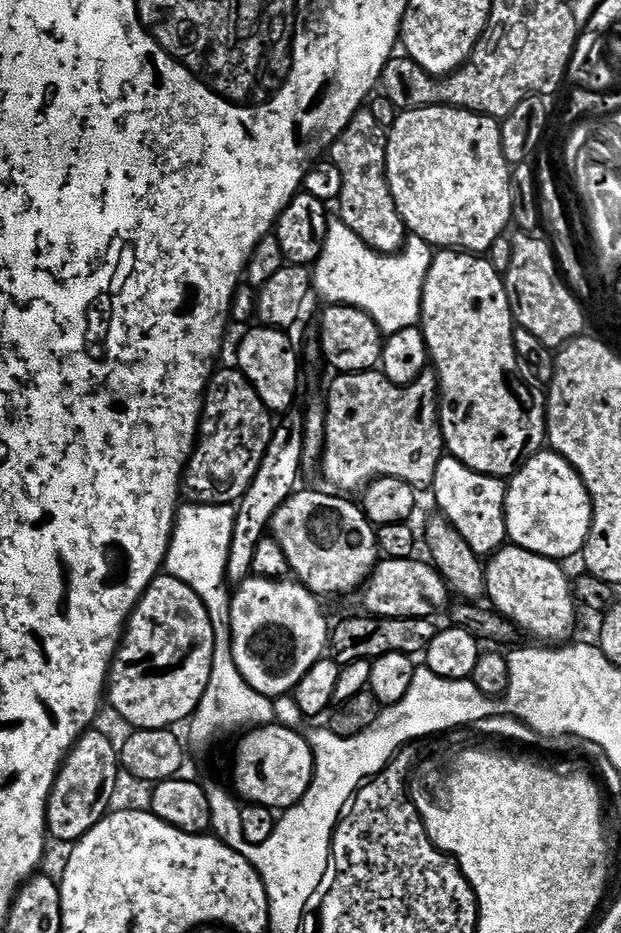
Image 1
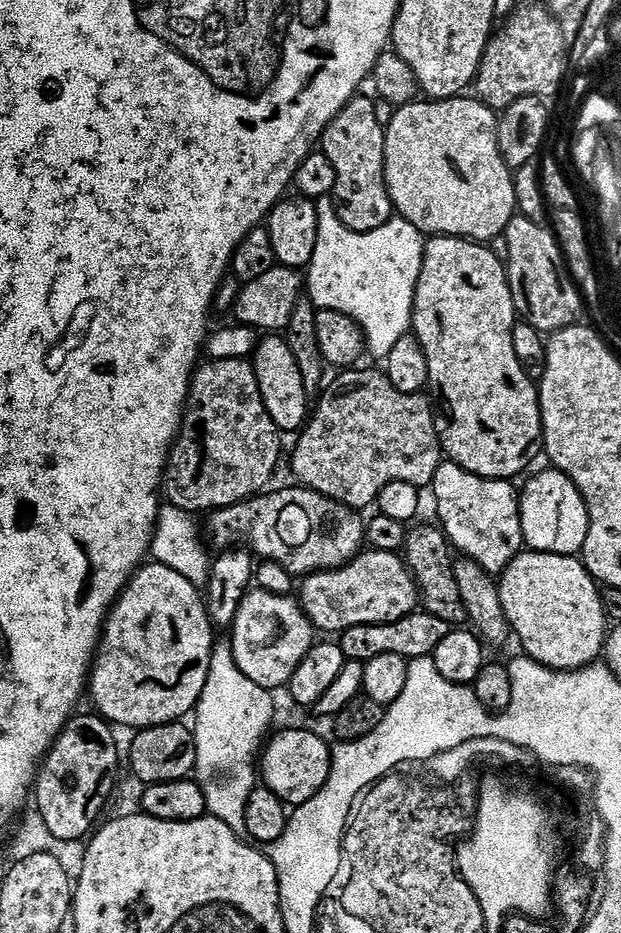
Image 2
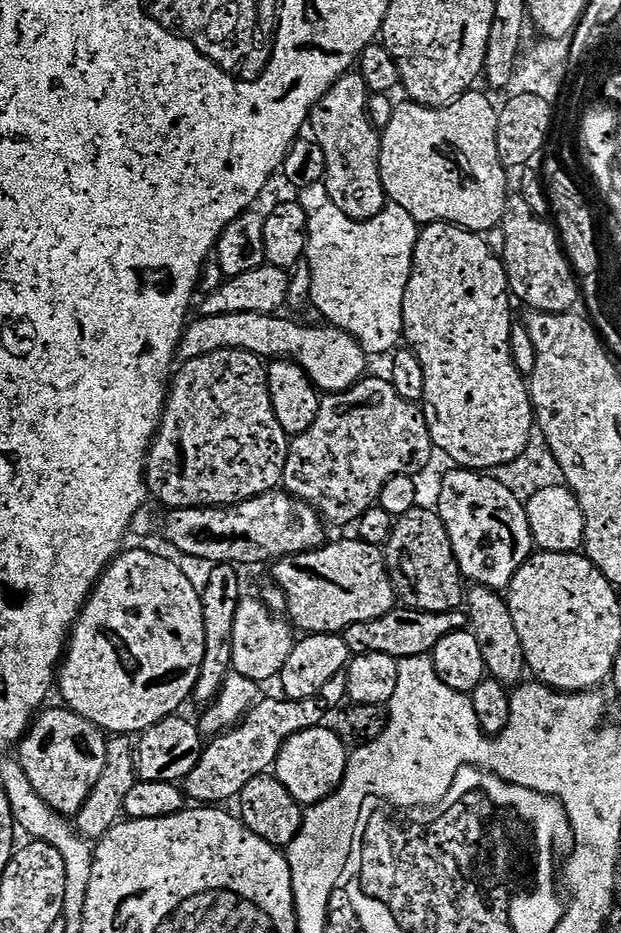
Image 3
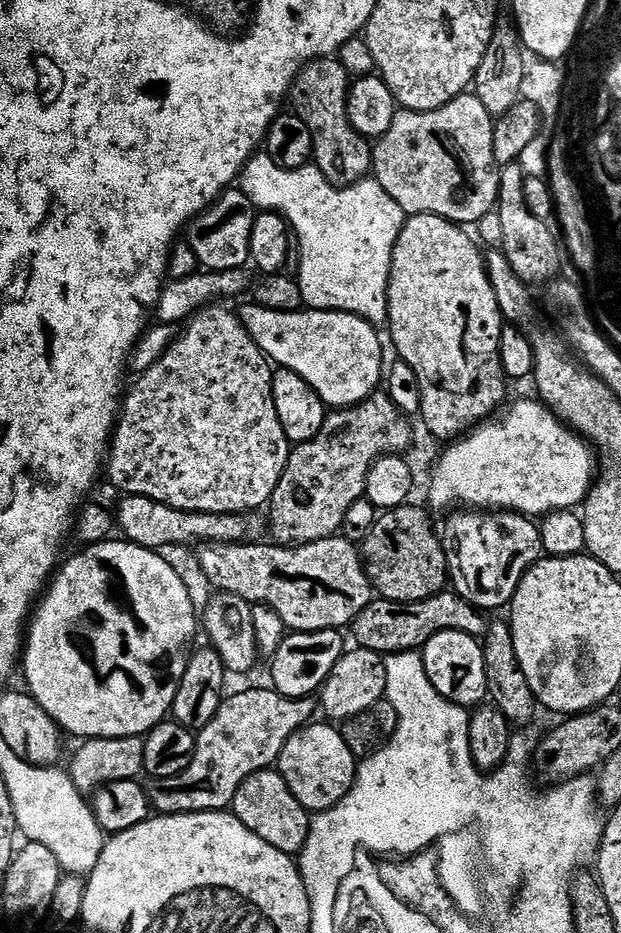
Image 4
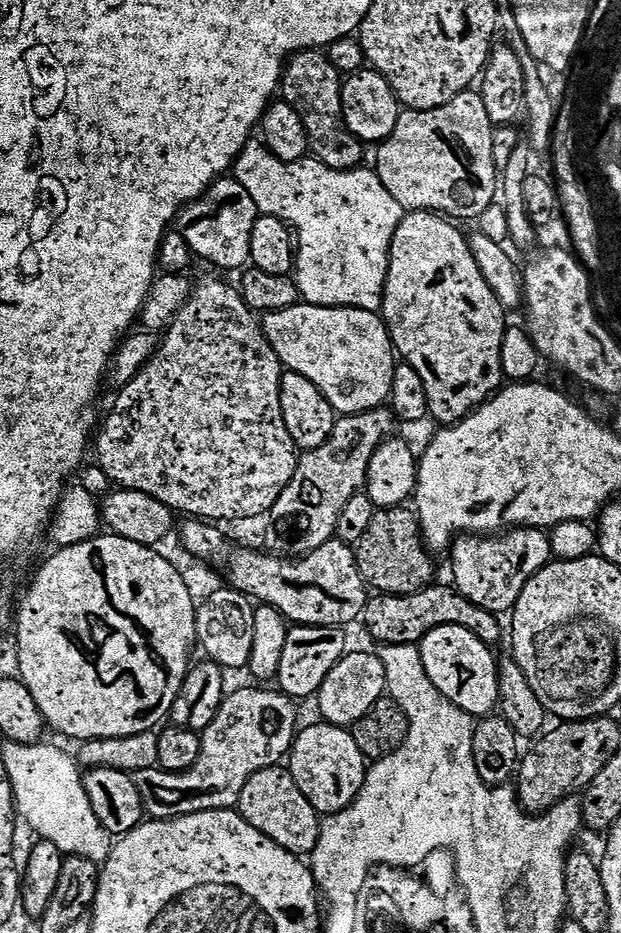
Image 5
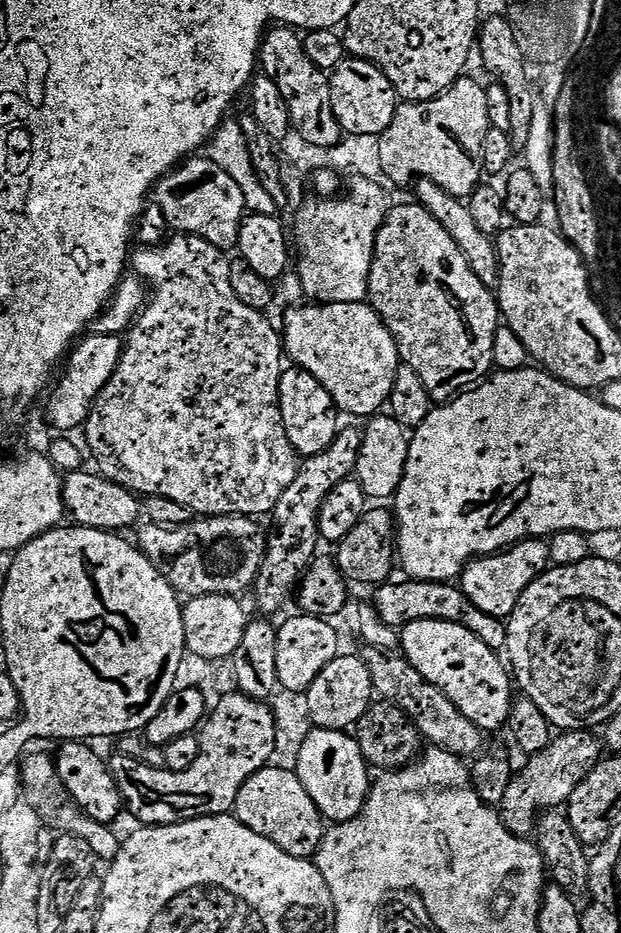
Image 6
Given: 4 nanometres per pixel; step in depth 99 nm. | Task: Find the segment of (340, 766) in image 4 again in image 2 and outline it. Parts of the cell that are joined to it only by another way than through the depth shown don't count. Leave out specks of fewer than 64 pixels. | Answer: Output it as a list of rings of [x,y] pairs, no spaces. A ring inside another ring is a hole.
[[[292,728],[289,732],[278,732],[267,741],[262,752],[263,783],[279,800],[283,800],[285,805],[305,804],[307,800],[314,798],[314,794],[318,794],[318,790],[322,790],[330,774],[332,754],[329,745],[324,745],[322,737],[315,736],[312,732],[303,732],[300,728]]]

